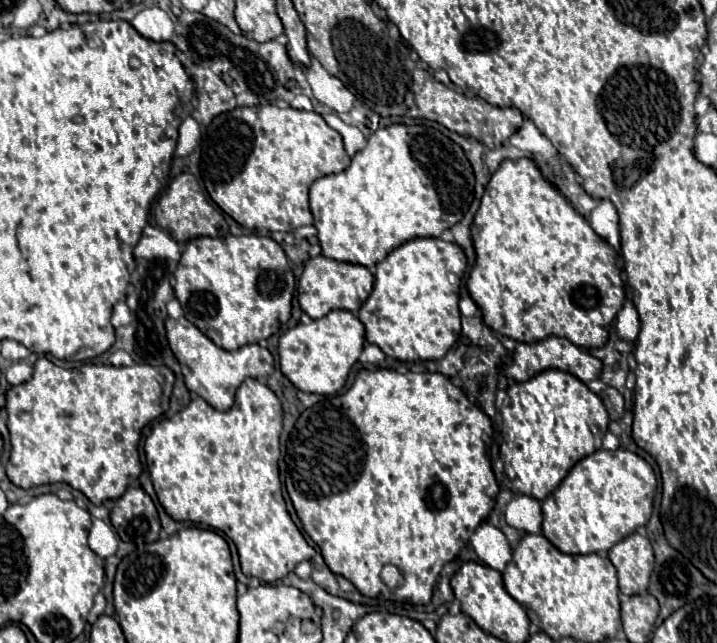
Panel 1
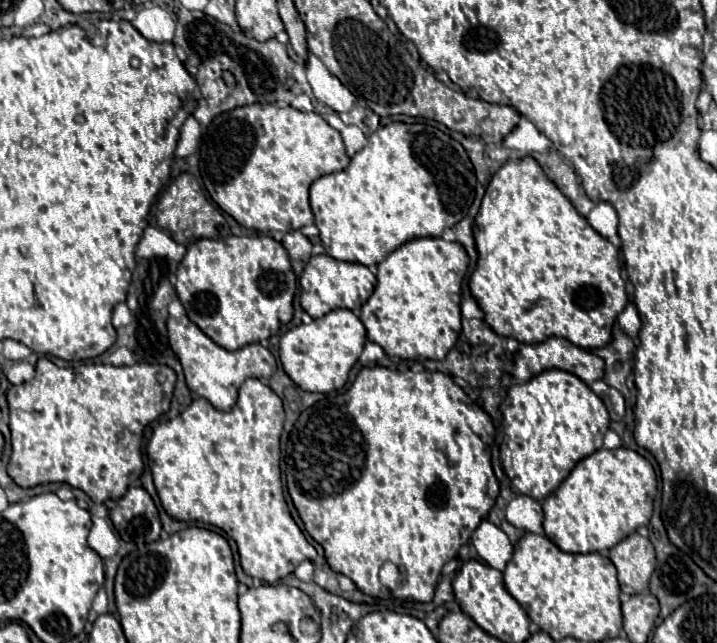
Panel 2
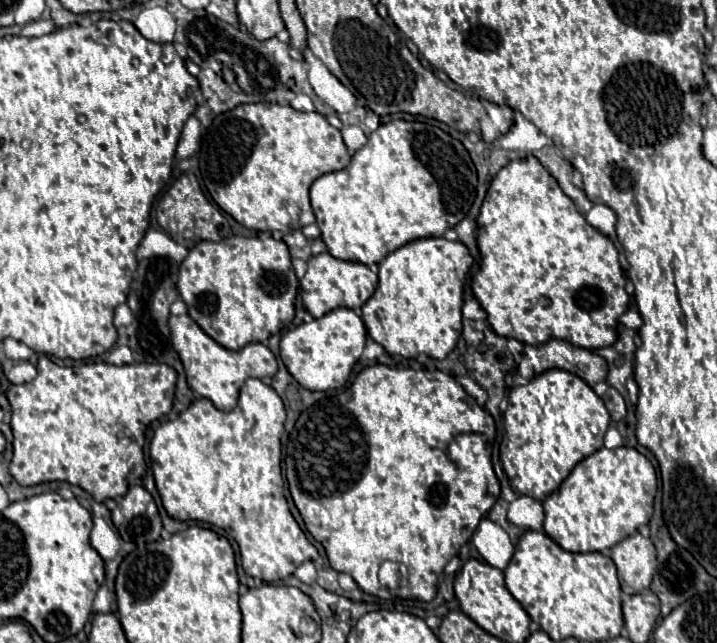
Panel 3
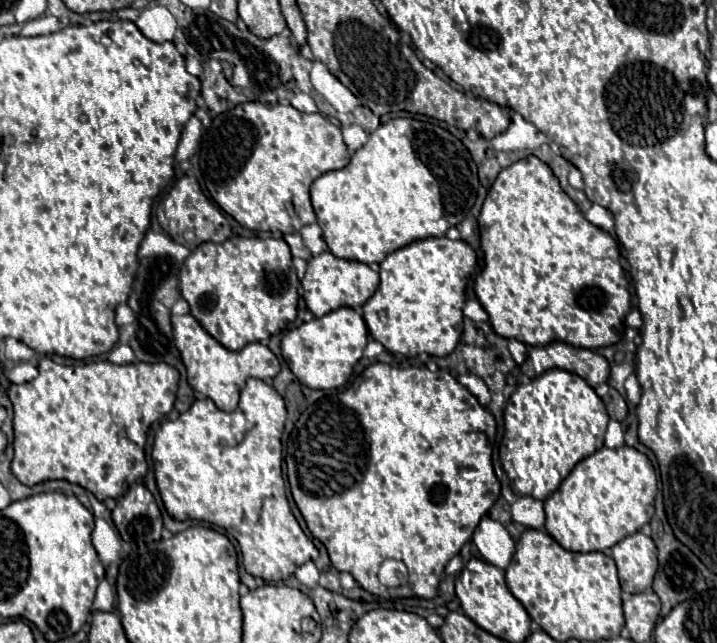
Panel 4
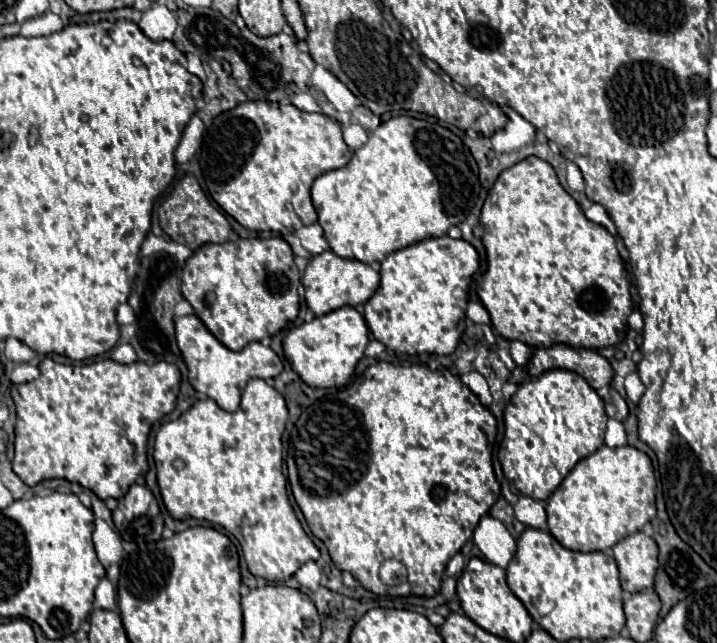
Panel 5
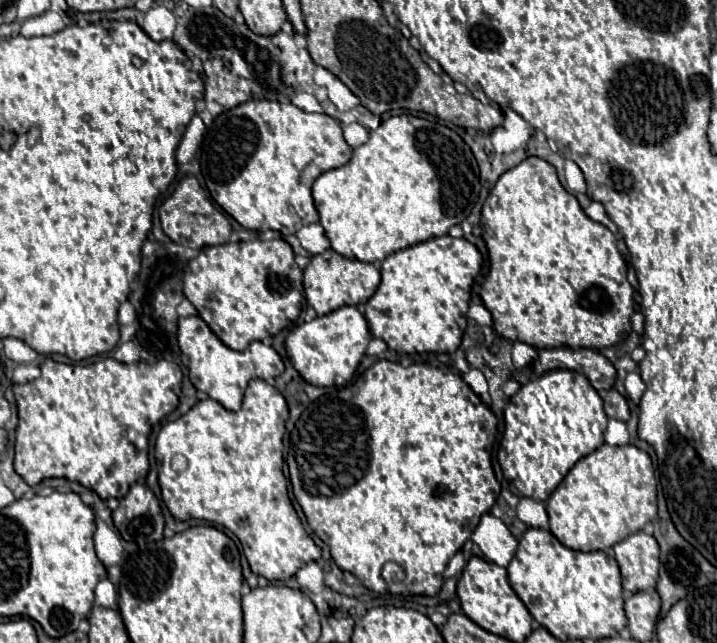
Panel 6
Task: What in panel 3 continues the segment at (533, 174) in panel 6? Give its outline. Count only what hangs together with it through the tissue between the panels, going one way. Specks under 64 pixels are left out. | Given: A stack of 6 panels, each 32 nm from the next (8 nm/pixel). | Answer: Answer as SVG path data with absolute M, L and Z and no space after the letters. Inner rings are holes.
M536 156L514 160L494 176L478 216L478 248L482 266L472 280L472 290L498 336L516 338L522 344L560 338L588 350L616 342L620 316L630 302L618 250L608 236L586 222Z

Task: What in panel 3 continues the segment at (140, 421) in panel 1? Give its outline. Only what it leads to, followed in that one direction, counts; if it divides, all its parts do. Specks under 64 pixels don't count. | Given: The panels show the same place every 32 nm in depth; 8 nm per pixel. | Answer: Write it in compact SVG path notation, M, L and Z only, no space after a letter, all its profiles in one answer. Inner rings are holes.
M50 358L38 360L38 376L32 382L10 386L6 396L12 406L14 456L10 474L22 486L36 486L50 480L64 480L84 488L96 502L106 498L118 500L128 486L146 474L144 462L144 432L150 422L172 410L176 392L176 370L168 364L126 364L114 366L104 362L90 362L82 366L58 366Z

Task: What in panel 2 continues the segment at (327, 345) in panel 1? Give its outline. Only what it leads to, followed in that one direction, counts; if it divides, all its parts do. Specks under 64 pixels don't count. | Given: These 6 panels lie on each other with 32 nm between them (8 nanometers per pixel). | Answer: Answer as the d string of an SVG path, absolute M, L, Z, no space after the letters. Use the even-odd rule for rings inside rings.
M346 308L328 312L326 316L312 320L310 324L300 324L288 330L280 338L280 362L286 374L308 392L332 392L340 390L350 374L350 368L356 364L364 350L366 328L362 320Z

